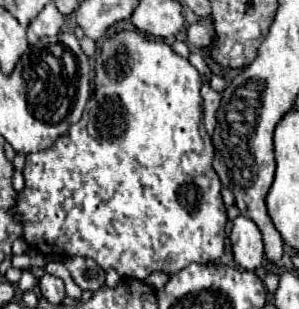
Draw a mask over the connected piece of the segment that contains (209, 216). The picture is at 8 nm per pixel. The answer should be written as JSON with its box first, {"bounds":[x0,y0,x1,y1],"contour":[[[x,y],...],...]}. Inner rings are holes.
{"bounds":[18,30,226,280],"contour":[[[126,30],[120,34],[114,34],[108,38],[102,46],[102,52],[96,58],[96,92],[88,102],[88,134],[90,138],[82,138],[82,126],[70,126],[70,134],[64,136],[54,144],[54,148],[48,148],[46,152],[34,152],[26,154],[26,166],[24,166],[24,180],[26,186],[22,194],[18,196],[18,212],[24,224],[24,240],[38,252],[46,254],[46,246],[56,256],[84,256],[96,260],[104,270],[114,268],[120,278],[134,278],[134,280],[146,280],[152,272],[164,272],[174,274],[180,272],[184,266],[196,262],[196,264],[210,264],[218,260],[224,254],[224,238],[226,238],[226,206],[220,196],[220,180],[218,174],[212,168],[214,160],[214,146],[204,130],[204,112],[202,112],[202,98],[200,98],[200,74],[198,70],[182,56],[174,54],[172,48],[162,42],[148,38],[136,30]]]}

